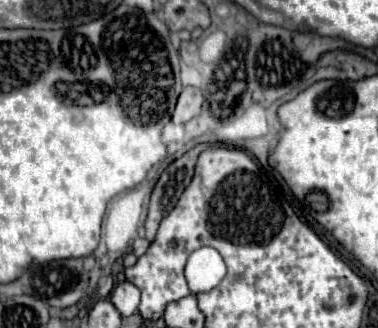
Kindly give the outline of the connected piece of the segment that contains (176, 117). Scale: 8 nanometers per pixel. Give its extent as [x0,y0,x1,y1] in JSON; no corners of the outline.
[173,88,203,124]

